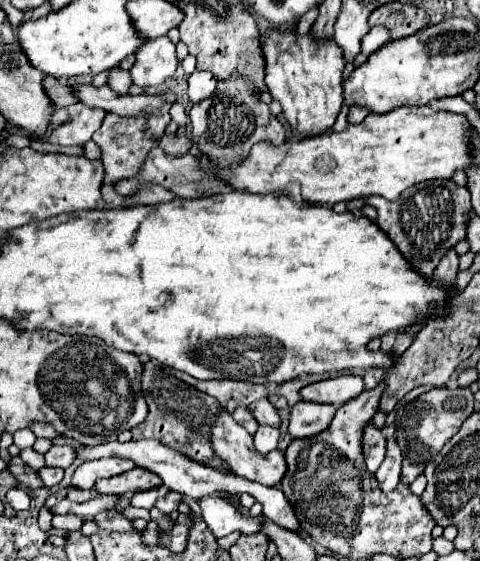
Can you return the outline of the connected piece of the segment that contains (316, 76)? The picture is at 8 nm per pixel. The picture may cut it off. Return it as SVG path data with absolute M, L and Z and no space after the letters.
M271 29L265 35L263 41L263 53L267 61L267 75L265 83L269 87L269 93L273 99L277 99L283 107L283 117L287 119L291 131L297 137L313 137L313 135L323 135L333 129L333 123L341 111L343 105L343 51L335 41L319 41L315 43L311 35L303 35L301 39L295 35L295 29Z

